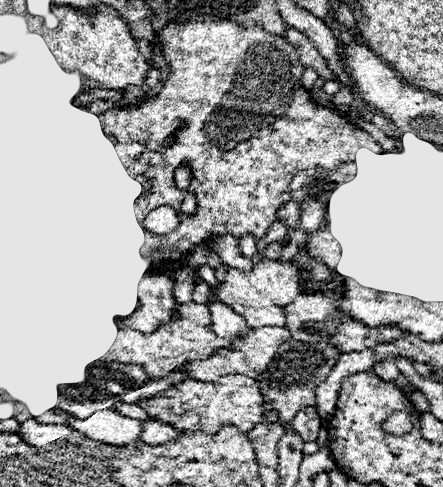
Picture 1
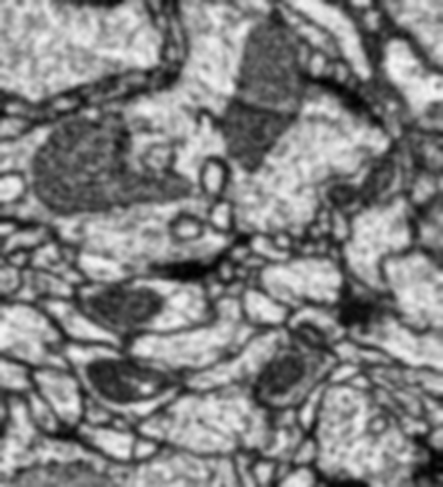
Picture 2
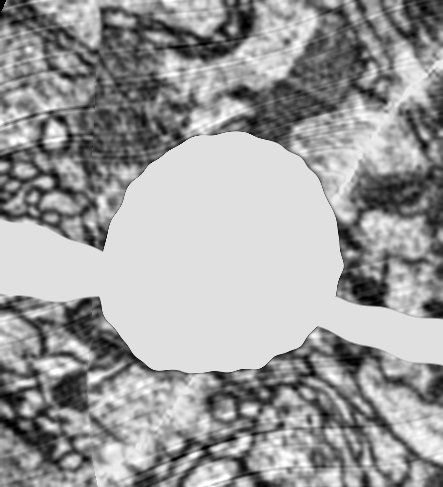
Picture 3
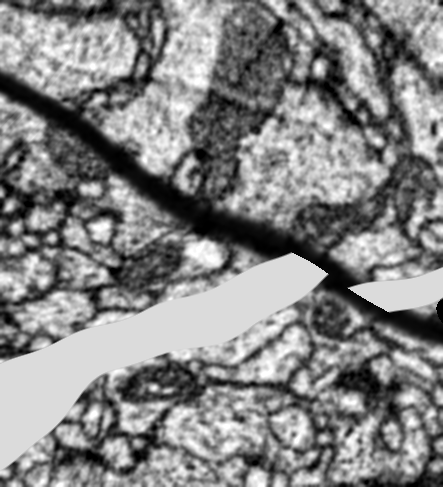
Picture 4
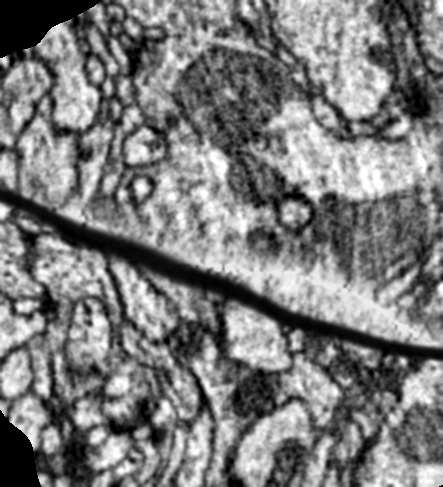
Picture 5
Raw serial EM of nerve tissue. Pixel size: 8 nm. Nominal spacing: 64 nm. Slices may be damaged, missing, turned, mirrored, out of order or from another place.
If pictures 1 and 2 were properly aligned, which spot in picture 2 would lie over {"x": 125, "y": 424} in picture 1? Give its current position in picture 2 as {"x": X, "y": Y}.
{"x": 125, "y": 440}

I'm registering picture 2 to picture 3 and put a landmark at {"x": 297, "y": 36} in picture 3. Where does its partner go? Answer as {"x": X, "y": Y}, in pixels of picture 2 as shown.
{"x": 229, "y": 40}

